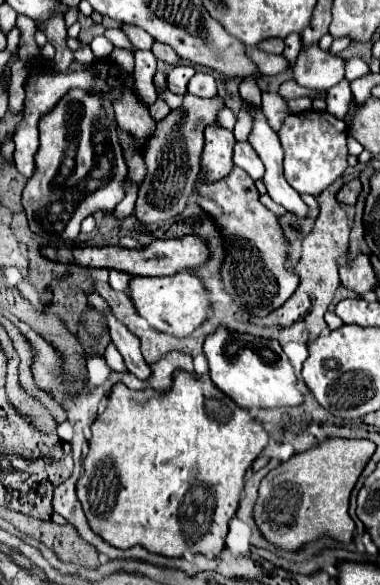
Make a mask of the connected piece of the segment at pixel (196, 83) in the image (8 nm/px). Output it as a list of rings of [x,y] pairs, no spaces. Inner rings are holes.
[[[196,73],[188,83],[188,93],[198,97],[214,97],[216,95],[216,79],[208,73]]]

